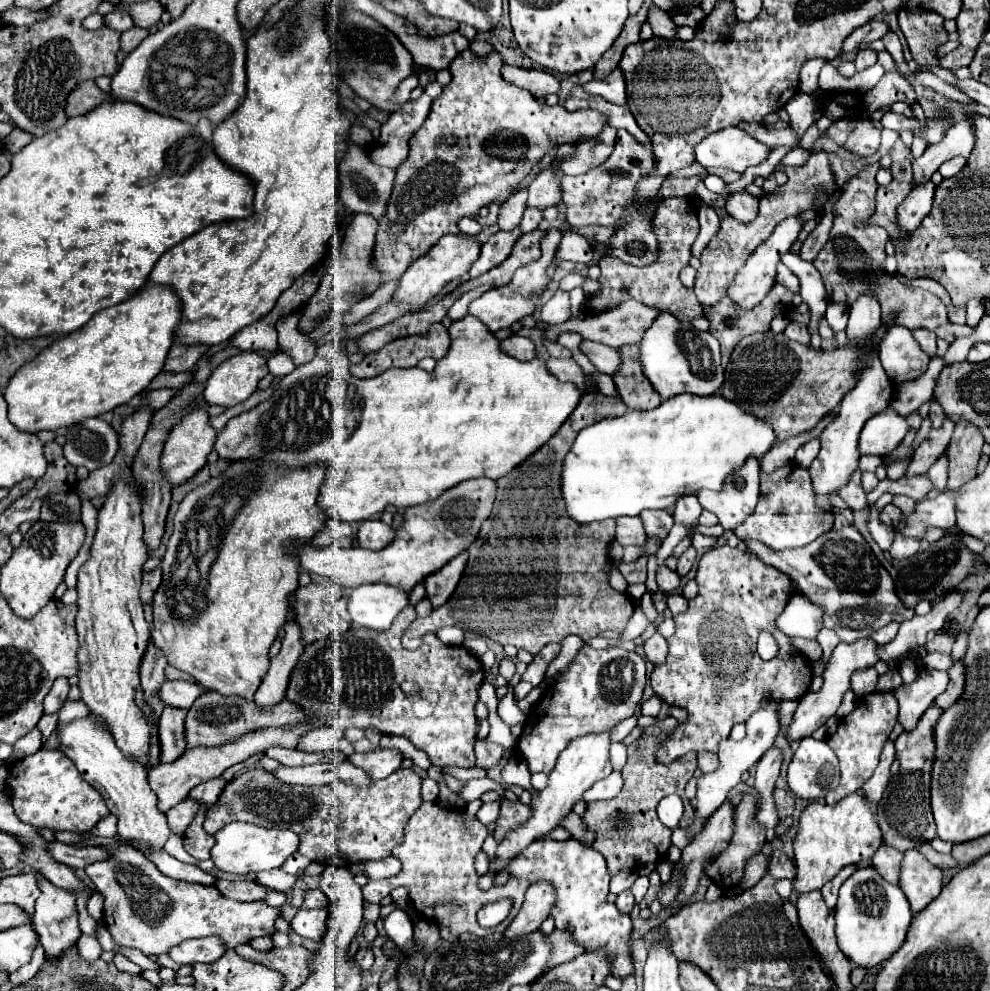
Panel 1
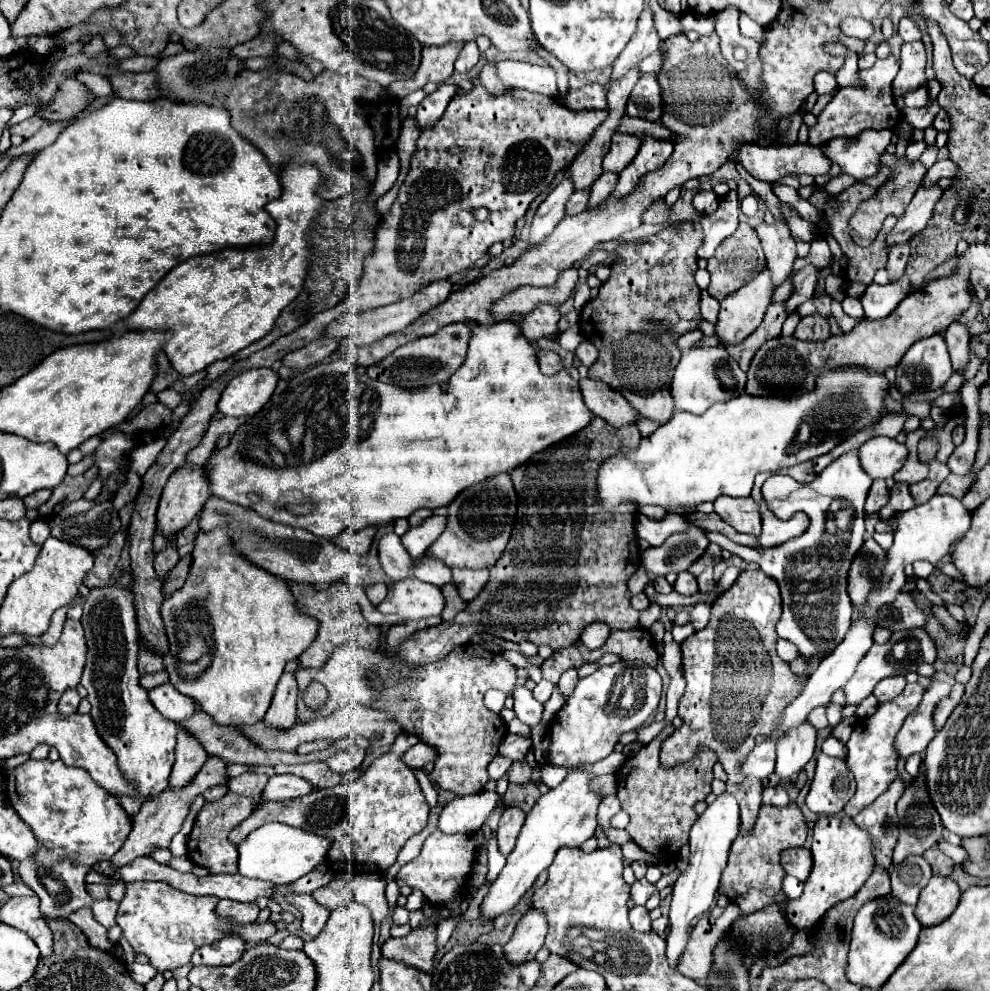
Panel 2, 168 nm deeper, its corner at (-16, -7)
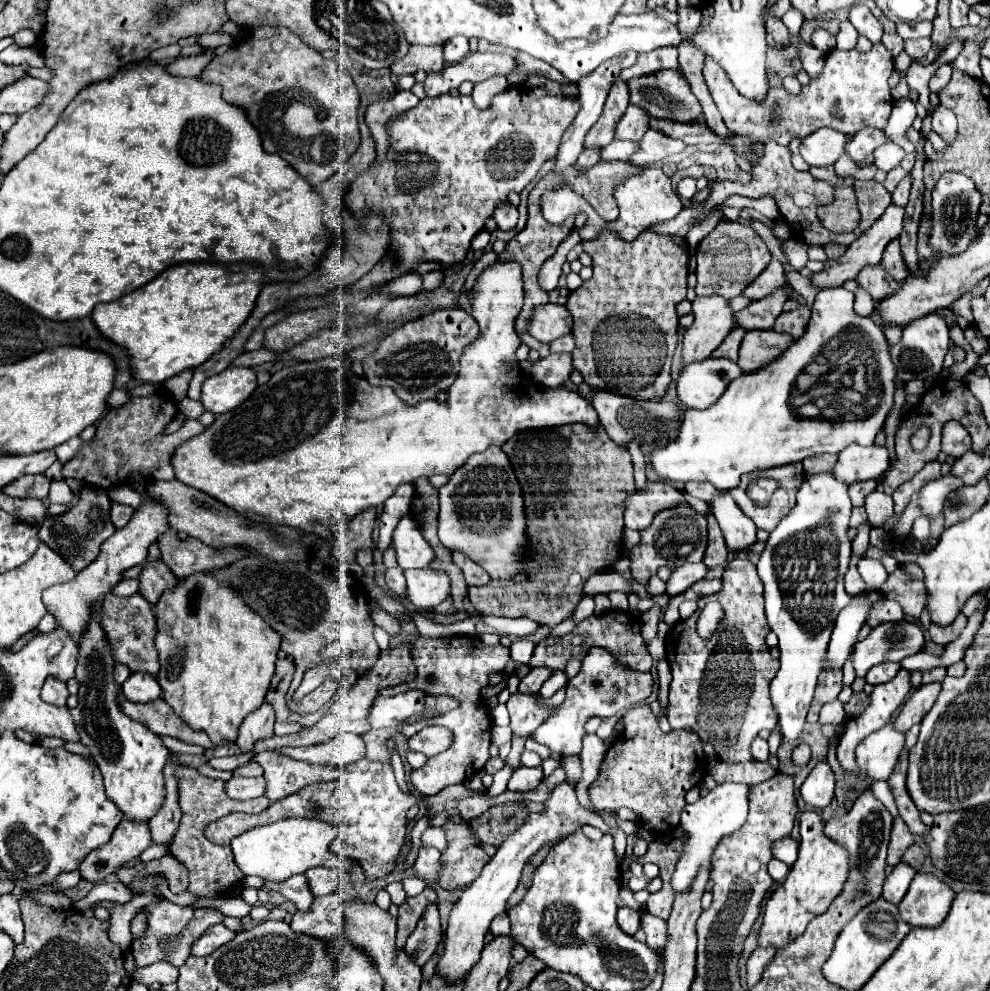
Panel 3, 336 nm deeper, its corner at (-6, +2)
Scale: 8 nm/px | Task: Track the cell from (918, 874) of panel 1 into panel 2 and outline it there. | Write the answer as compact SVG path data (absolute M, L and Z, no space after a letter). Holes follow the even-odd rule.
M934 875L920 893L916 905L916 917L924 927L938 925L956 909L958 901L960 901L960 889L956 881L952 881L950 877Z

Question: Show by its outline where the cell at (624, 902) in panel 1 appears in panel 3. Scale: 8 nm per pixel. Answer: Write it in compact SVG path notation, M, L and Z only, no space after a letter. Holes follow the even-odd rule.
M620 908L618 910L618 926L622 928L622 932L634 936L640 928L640 912L636 912L632 908Z

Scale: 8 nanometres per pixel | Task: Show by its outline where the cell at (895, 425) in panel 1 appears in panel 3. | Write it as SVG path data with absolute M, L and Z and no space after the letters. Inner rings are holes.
M850 444L838 454L838 460L832 468L834 476L844 484L874 480L884 474L888 468L888 452L878 446L860 446Z

